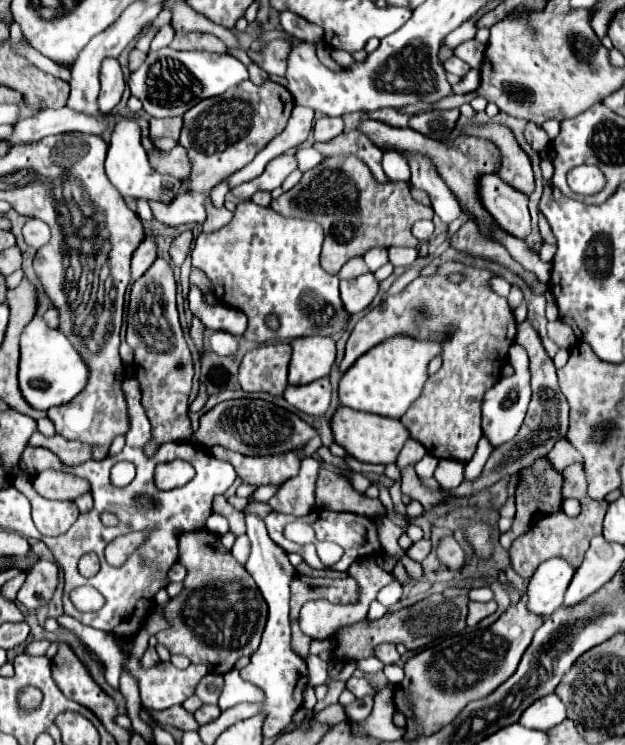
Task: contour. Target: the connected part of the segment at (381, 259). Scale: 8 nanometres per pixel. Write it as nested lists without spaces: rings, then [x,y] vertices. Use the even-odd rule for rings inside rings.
[[[369,249],[365,255],[363,255],[367,267],[371,273],[375,273],[379,267],[383,267],[385,263],[389,263],[389,257],[387,257],[387,249]]]

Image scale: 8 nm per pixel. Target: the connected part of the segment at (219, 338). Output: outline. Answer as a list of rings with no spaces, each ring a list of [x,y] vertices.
[[[215,331],[209,337],[209,347],[217,355],[235,355],[239,351],[239,341],[229,331]]]

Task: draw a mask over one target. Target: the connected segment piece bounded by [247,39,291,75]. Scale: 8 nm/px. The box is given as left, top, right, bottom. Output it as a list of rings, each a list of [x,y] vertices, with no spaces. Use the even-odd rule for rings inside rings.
[[[275,39],[263,53],[247,51],[247,55],[255,65],[259,65],[269,75],[285,75],[285,53],[289,53],[289,47],[291,47],[289,41]]]

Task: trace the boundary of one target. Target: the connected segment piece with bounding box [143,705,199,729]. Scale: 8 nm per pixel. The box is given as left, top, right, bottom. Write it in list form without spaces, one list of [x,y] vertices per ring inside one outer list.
[[[174,705],[165,711],[151,711],[147,707],[143,707],[145,711],[159,723],[167,723],[167,725],[175,725],[175,727],[181,727],[181,729],[197,729],[199,723],[195,721],[195,717],[185,711],[182,705]]]

